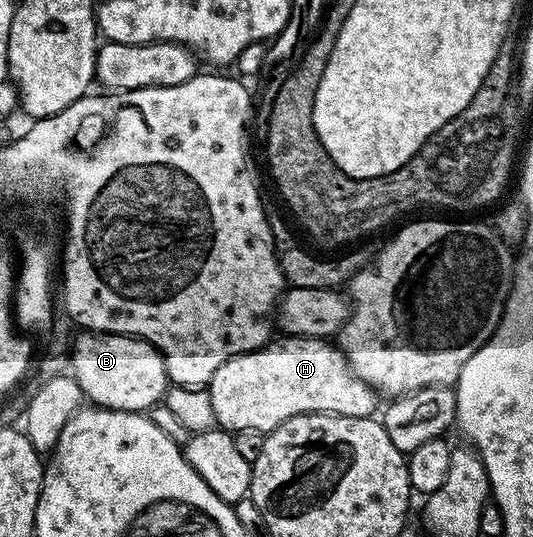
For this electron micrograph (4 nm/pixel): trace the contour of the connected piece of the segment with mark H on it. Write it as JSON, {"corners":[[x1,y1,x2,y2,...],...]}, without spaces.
{"corners":[[284,335,273,340,262,349,226,359,206,388,210,401,214,403,217,426,231,431,262,431,265,435,273,433,286,419,294,419,307,413,333,413,347,417,371,417,377,412,378,394,362,380,348,365,343,353,331,340,323,337,298,337]]}

